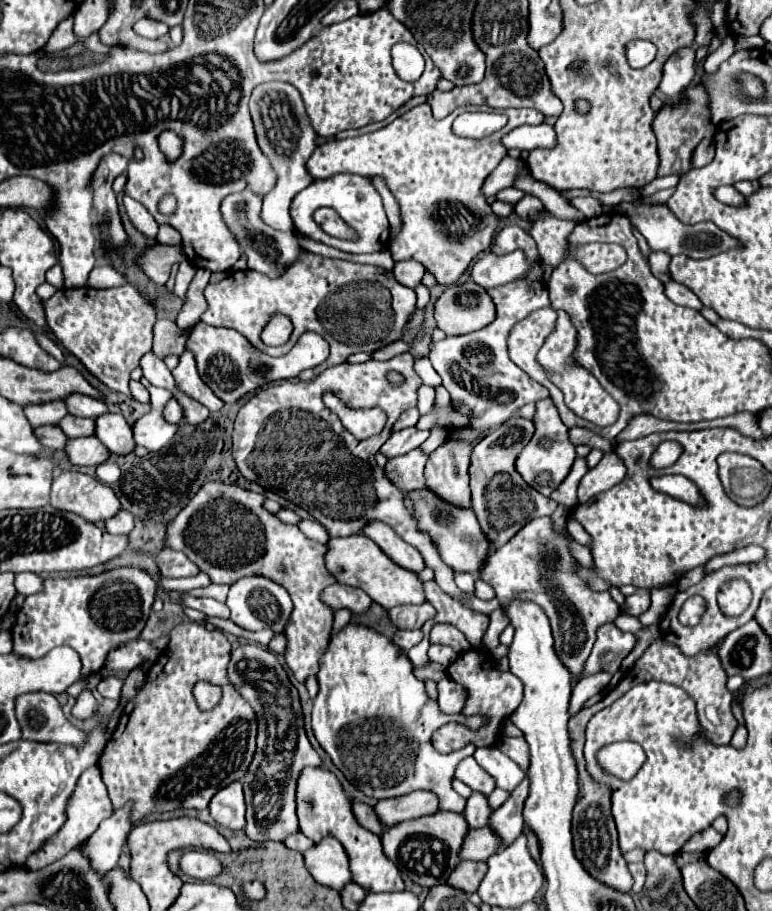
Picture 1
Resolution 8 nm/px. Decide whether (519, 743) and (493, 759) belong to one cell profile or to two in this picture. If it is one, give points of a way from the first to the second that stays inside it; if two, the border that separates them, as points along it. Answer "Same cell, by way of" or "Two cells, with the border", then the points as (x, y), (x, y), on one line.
Two cells, with the border (495, 744), (496, 747), (501, 752), (503, 752), (503, 754), (506, 754), (511, 760), (513, 760), (513, 762), (516, 762), (524, 771), (526, 771)

